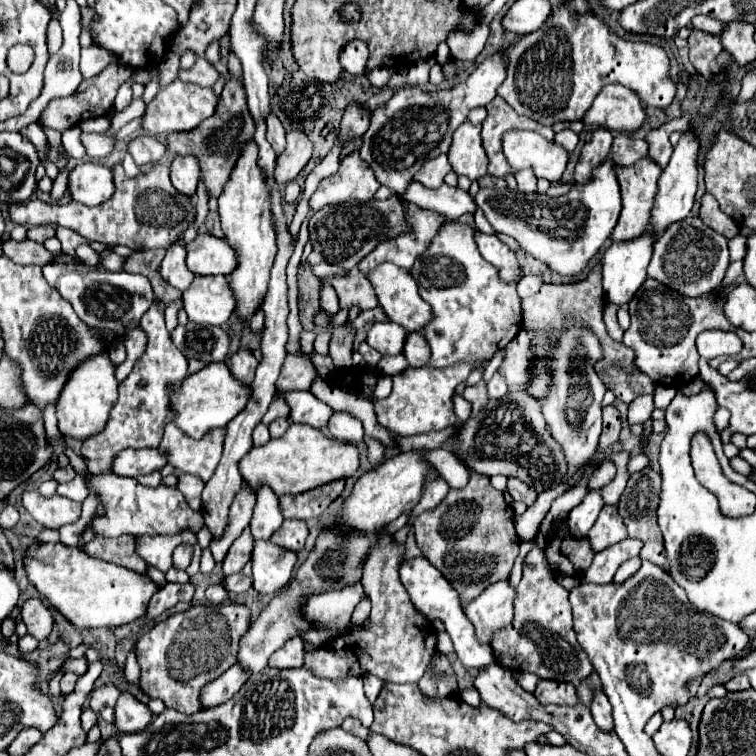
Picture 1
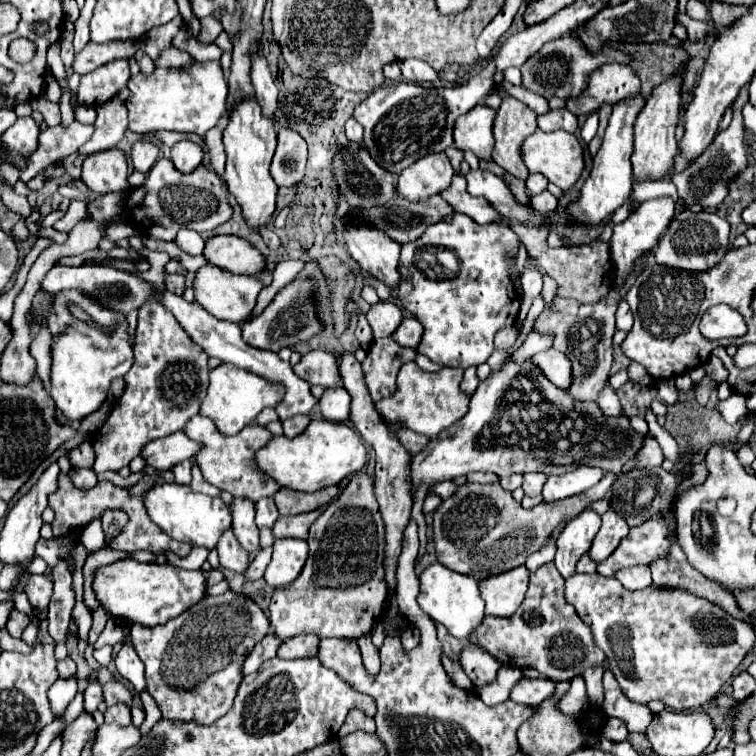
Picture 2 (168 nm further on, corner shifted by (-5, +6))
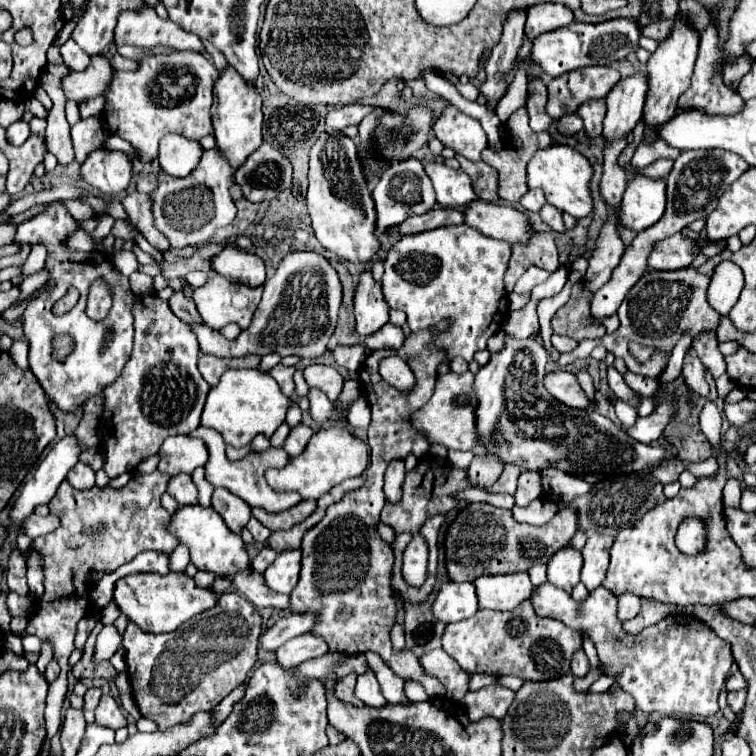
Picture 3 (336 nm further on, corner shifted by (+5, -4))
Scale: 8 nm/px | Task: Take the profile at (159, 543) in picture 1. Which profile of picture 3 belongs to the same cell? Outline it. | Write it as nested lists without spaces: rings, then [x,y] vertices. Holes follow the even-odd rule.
[[[157,470],[151,474],[133,476],[129,484],[119,490],[111,488],[99,490],[93,486],[91,490],[81,492],[63,482],[55,498],[47,504],[51,514],[59,516],[61,524],[57,530],[35,538],[31,548],[25,552],[25,558],[29,558],[35,552],[41,554],[45,572],[45,594],[39,602],[35,616],[29,620],[27,632],[39,638],[47,638],[53,644],[55,660],[61,666],[59,677],[49,684],[45,700],[44,719],[47,738],[53,738],[61,728],[61,710],[67,698],[65,696],[67,674],[71,670],[67,660],[73,650],[77,622],[87,614],[89,608],[89,592],[87,592],[89,570],[111,572],[131,562],[139,552],[157,550],[169,556],[177,546],[177,538],[165,532],[169,512],[159,502],[161,494],[167,488],[167,482],[169,476]]]

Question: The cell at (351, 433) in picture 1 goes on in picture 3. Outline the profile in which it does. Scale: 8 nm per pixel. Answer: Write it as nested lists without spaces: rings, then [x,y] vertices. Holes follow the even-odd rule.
[[[309,390],[309,400],[311,400],[311,408],[309,414],[311,418],[319,424],[319,426],[327,426],[329,418],[333,416],[333,402],[329,402],[329,398],[321,392],[321,390]]]

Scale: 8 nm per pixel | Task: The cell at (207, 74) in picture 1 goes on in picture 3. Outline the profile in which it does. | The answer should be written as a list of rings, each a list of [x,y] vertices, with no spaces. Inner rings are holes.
[[[119,54],[113,56],[113,62],[111,64],[113,64],[115,70],[137,70],[139,68],[139,62],[137,60],[129,60],[129,58],[123,58]]]

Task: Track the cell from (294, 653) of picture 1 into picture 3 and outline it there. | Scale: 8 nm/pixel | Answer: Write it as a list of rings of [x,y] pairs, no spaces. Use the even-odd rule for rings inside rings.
[[[301,634],[277,650],[277,662],[285,670],[293,670],[293,666],[301,666],[301,662],[321,658],[321,654],[327,654],[327,650],[329,648],[321,638],[315,638],[313,634]]]

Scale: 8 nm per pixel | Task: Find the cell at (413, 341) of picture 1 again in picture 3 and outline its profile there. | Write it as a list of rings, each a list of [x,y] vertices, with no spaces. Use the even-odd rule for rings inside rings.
[[[385,324],[381,330],[377,330],[377,334],[365,338],[365,346],[369,350],[399,350],[405,342],[405,332],[393,324]]]

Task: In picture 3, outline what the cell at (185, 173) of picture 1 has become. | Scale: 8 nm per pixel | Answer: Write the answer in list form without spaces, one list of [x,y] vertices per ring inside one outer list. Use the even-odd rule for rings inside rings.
[[[177,134],[165,136],[159,144],[161,170],[173,178],[183,178],[191,174],[197,168],[201,154],[203,154],[203,148],[199,146],[199,142]]]

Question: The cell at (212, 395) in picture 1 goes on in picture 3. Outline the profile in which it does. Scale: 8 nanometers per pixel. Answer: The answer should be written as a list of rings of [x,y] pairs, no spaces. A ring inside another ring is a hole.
[[[231,368],[221,376],[219,384],[209,390],[201,414],[201,426],[217,430],[229,446],[241,448],[249,444],[257,434],[271,436],[285,420],[287,408],[289,398],[281,392],[279,384],[271,376],[253,368]]]

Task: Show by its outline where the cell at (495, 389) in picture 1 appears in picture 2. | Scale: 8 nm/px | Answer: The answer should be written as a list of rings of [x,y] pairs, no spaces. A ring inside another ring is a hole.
[[[531,332],[525,340],[525,344],[513,354],[513,360],[523,360],[523,356],[533,356],[535,352],[543,352],[549,350],[553,346],[553,334],[539,334],[539,332]]]

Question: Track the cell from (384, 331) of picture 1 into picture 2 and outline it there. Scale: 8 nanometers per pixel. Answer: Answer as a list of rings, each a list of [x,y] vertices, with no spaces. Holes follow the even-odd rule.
[[[379,300],[377,304],[371,304],[367,312],[369,326],[373,330],[373,338],[385,338],[395,332],[395,328],[401,324],[403,312],[395,302],[383,302]]]

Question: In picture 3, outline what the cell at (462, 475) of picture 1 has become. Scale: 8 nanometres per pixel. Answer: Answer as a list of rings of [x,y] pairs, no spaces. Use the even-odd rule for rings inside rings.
[[[477,452],[473,462],[471,462],[471,466],[467,468],[467,478],[469,478],[469,484],[473,488],[487,490],[491,484],[497,482],[501,472],[503,472],[503,468],[497,462],[497,458],[487,456],[483,452]]]

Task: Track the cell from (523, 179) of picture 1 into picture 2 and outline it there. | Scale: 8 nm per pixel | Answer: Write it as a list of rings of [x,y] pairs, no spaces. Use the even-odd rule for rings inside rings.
[[[529,174],[529,178],[527,178],[527,190],[531,192],[531,194],[539,194],[539,192],[543,192],[543,190],[547,190],[547,178],[545,176],[539,176],[539,174]]]

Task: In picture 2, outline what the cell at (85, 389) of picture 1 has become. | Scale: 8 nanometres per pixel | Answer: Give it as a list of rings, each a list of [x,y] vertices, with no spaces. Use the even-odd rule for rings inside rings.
[[[69,288],[55,294],[47,310],[45,324],[53,336],[49,394],[55,400],[57,408],[61,408],[69,420],[83,420],[105,402],[111,380],[123,376],[133,366],[133,340],[127,332],[127,316],[119,310],[105,308],[103,304],[99,304],[99,300],[85,296],[75,288]],[[67,302],[79,304],[87,314],[93,316],[99,326],[113,328],[113,334],[107,336],[103,330],[91,328],[85,322],[73,318],[67,312]],[[75,332],[79,332],[81,336],[75,336]]]

